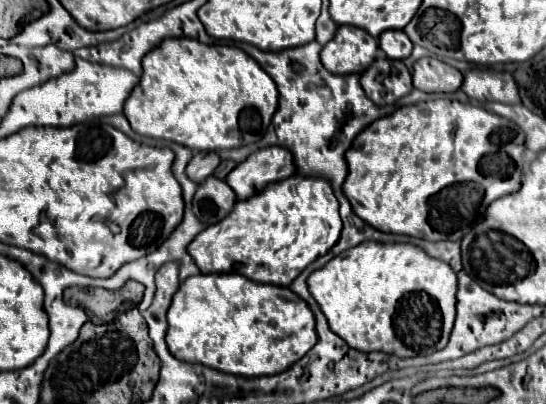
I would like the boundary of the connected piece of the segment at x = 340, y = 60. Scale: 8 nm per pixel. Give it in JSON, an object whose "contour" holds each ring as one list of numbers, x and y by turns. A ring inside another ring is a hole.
{"contour":[[339,26,335,36,323,46,321,62,333,74,365,72,375,58,377,40,355,26]]}

